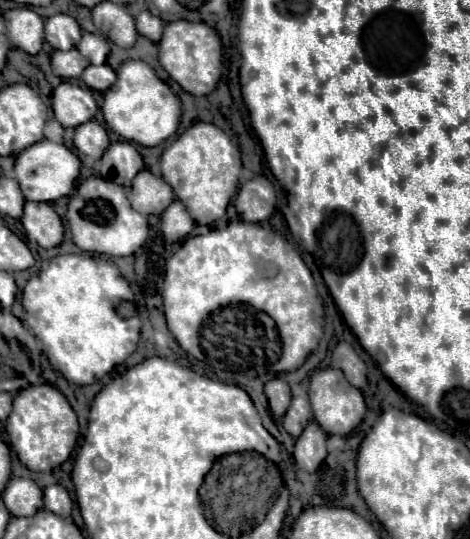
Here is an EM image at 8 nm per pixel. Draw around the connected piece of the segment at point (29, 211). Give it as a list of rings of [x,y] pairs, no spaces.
[[[26,202],[22,226],[30,240],[36,240],[42,248],[54,248],[62,242],[64,228],[60,216],[46,202]]]

